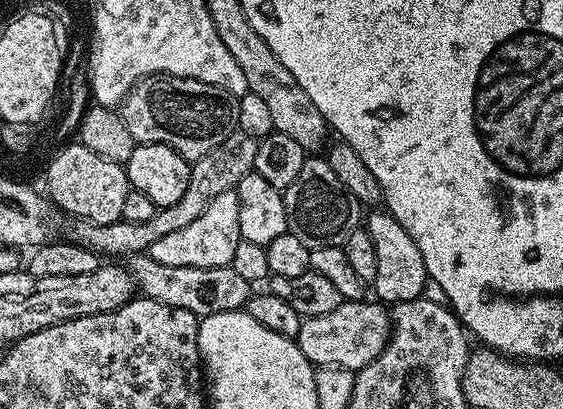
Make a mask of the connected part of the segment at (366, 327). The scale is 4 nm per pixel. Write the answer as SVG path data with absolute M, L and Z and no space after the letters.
M362 298L344 300L326 316L303 319L296 341L310 365L357 372L380 354L390 338L389 309L376 300L366 301Z

